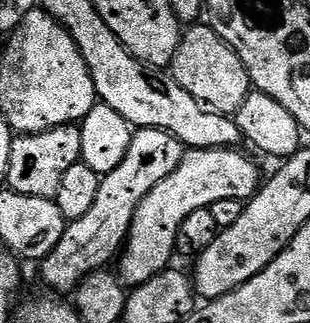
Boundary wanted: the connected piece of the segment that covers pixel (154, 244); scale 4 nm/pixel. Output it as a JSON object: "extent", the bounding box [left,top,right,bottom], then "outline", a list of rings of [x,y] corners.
{"extent":[117,147,261,285],"outline":[[[226,147],[184,150],[183,160],[179,162],[177,169],[173,169],[173,173],[169,173],[169,177],[165,177],[165,181],[161,181],[157,189],[149,192],[145,201],[141,201],[141,205],[137,205],[137,211],[133,213],[131,227],[127,230],[126,240],[117,259],[117,264],[119,263],[117,274],[124,284],[138,285],[149,281],[157,273],[168,270],[170,263],[167,262],[170,261],[171,255],[176,254],[177,229],[181,229],[181,221],[185,221],[189,213],[193,213],[196,209],[210,208],[213,201],[233,201],[234,199],[246,201],[259,190],[261,186],[259,171],[250,157],[242,155],[241,152],[242,150]]]}

